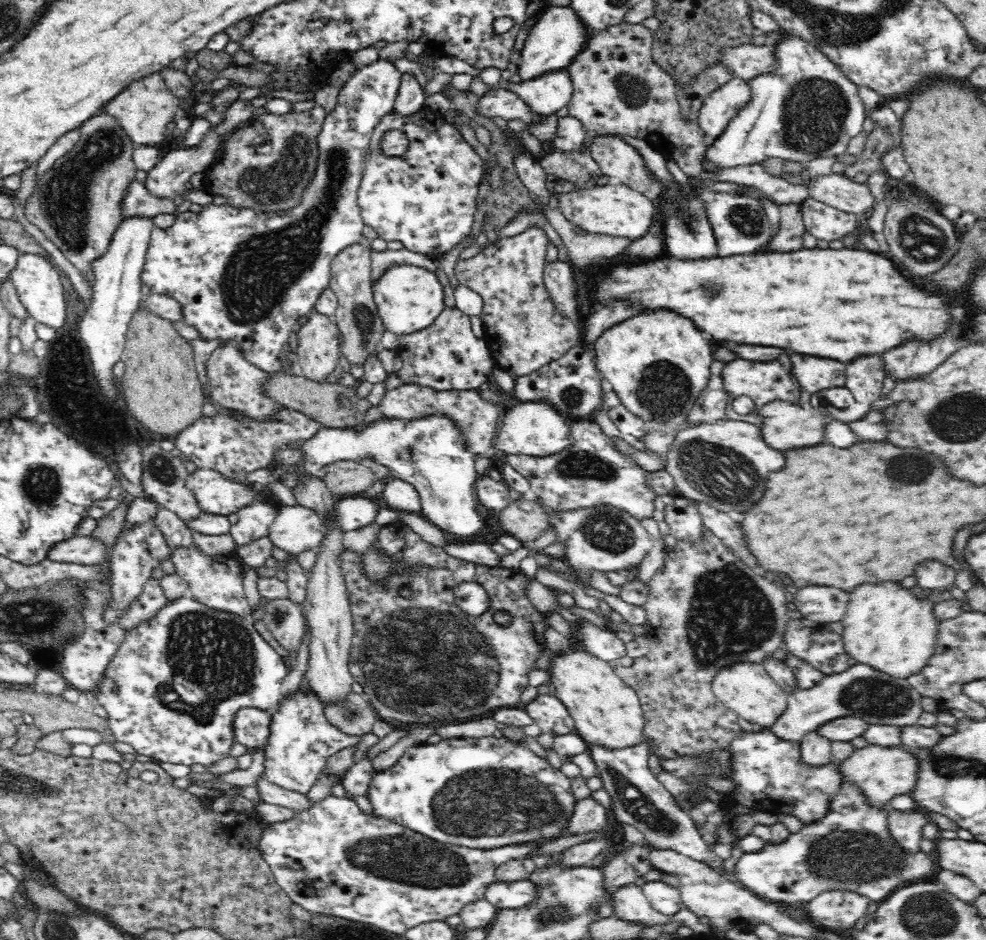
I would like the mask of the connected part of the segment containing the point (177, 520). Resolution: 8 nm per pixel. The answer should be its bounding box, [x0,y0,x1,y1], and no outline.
[153,509,193,548]

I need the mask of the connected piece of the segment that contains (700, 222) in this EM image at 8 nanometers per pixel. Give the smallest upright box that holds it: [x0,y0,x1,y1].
[616,136,718,259]

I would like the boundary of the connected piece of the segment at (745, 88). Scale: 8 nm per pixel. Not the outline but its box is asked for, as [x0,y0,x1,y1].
[699,78,753,137]

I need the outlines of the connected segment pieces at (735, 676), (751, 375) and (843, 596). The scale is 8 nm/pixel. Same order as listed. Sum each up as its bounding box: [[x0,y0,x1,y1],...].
[[710,661,789,727],[721,358,800,421],[790,586,848,625]]

